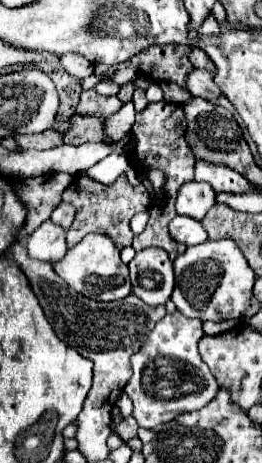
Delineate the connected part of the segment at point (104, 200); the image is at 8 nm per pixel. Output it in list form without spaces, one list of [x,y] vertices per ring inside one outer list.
[[[78,173],[72,185],[64,191],[62,201],[72,203],[76,207],[76,219],[72,227],[68,229],[68,247],[76,245],[84,235],[88,233],[102,233],[108,235],[118,249],[130,247],[134,233],[130,231],[130,219],[140,213],[150,209],[150,197],[144,185],[132,187],[126,179],[126,175],[120,175],[112,185],[102,185],[94,179],[90,179],[84,173]]]

